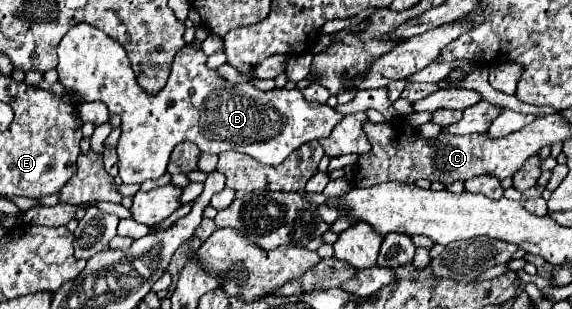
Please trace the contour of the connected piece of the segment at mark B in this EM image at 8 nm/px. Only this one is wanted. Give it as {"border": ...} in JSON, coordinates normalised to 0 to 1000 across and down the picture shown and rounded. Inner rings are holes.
{"border":[[[142,71],[107,129],[100,233],[103,265],[142,330],[180,330],[194,369],[212,382],[205,498],[215,595],[250,595],[260,576],[281,576],[313,460],[341,460],[362,498],[411,485],[442,505],[456,531],[484,537],[526,466],[572,447],[600,382],[596,362],[572,337],[537,330],[519,285],[453,298],[439,272],[407,278],[362,220],[358,201],[362,181],[351,162],[316,155],[288,285],[260,311],[243,285],[215,149],[173,91]],[[369,350],[372,362],[365,362]]]}

